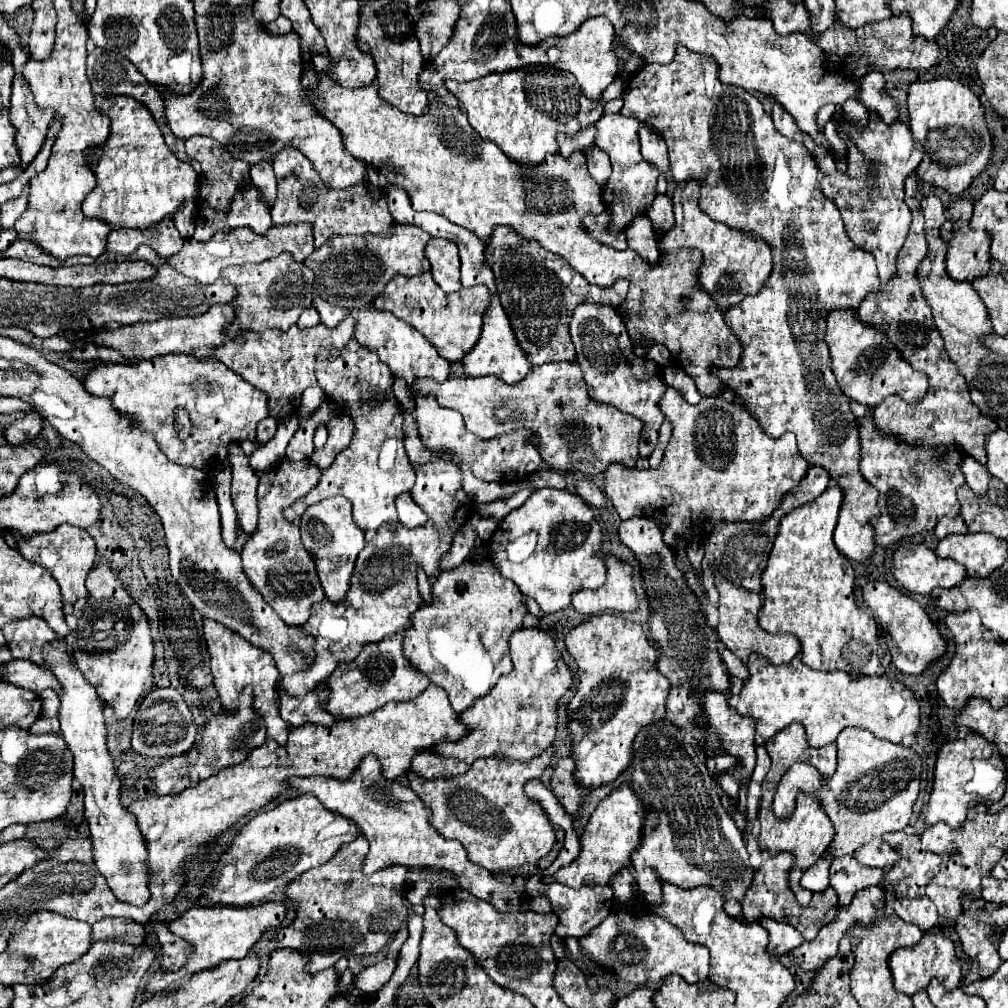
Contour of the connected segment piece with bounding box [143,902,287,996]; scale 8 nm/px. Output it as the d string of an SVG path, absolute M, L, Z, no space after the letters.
M269 902L269 904L261 904L261 906L211 906L211 908L193 906L193 908L189 908L183 916L169 922L169 930L173 934L177 934L179 938L189 940L189 944L193 944L193 952L189 954L185 966L181 966L175 972L163 970L163 968L155 970L153 976L149 978L143 994L153 996L161 990L181 984L183 978L193 976L201 970L209 970L231 958L243 958L267 928L281 924L281 920L285 918L285 912L287 912L287 906L281 902Z

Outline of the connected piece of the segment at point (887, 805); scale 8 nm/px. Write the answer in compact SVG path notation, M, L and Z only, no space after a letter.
M845 728L835 744L839 748L839 762L833 776L821 778L817 768L797 762L783 774L773 800L773 812L783 820L791 818L799 792L825 800L825 814L835 826L835 836L817 864L813 864L801 878L801 886L811 892L829 888L829 866L833 858L839 856L849 854L865 866L891 868L899 860L899 854L889 844L885 844L881 836L885 832L903 830L909 824L919 792L921 760L911 748L877 740L869 730L861 728Z

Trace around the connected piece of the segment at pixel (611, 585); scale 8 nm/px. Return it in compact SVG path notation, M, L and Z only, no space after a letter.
M601 550L599 558L607 566L607 580L597 590L581 590L573 594L573 606L581 614L601 614L609 610L635 612L639 608L637 592L633 588L633 568L615 554Z

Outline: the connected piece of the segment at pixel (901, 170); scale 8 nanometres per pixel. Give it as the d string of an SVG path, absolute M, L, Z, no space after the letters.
M869 112L867 126L857 126L857 124L845 120L843 114L833 120L837 124L839 138L843 142L851 140L859 150L863 150L873 174L867 174L861 178L851 178L847 172L837 170L835 174L825 174L819 182L819 186L821 186L821 192L825 194L825 198L833 200L835 206L839 208L849 238L857 246L863 246L867 250L871 248L869 252L875 254L875 258L879 258L879 264L881 266L885 264L881 270L881 280L887 284L897 270L895 268L897 254L907 238L909 224L911 224L911 212L903 200L903 194L905 194L903 182L919 166L923 152L917 150L909 128L901 120L887 124L883 118L877 118L877 114L873 114L873 112Z

